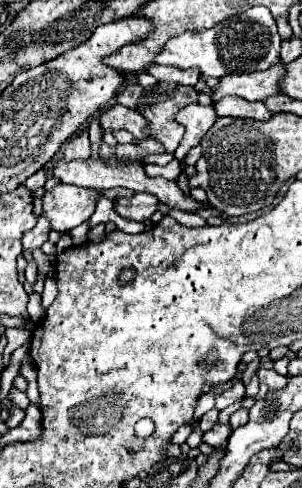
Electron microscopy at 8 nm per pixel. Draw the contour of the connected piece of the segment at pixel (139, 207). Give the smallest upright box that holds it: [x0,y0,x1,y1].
[115,193,159,223]

